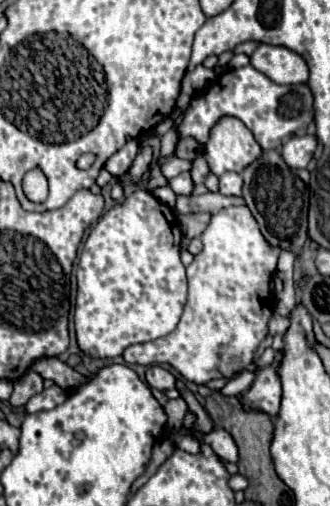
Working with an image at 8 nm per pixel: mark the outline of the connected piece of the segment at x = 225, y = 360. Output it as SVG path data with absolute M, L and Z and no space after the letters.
M231 206L217 212L201 238L203 250L187 266L189 296L181 322L163 338L125 348L123 358L127 364L143 366L167 362L185 380L195 384L205 384L207 372L211 370L217 370L225 378L243 370L257 372L253 384L239 394L239 400L245 410L263 412L271 420L277 420L281 408L281 376L277 374L281 354L275 354L273 362L263 370L257 368L253 356L269 332L267 324L275 308L269 284L277 270L281 248L265 242L257 220L247 206Z

